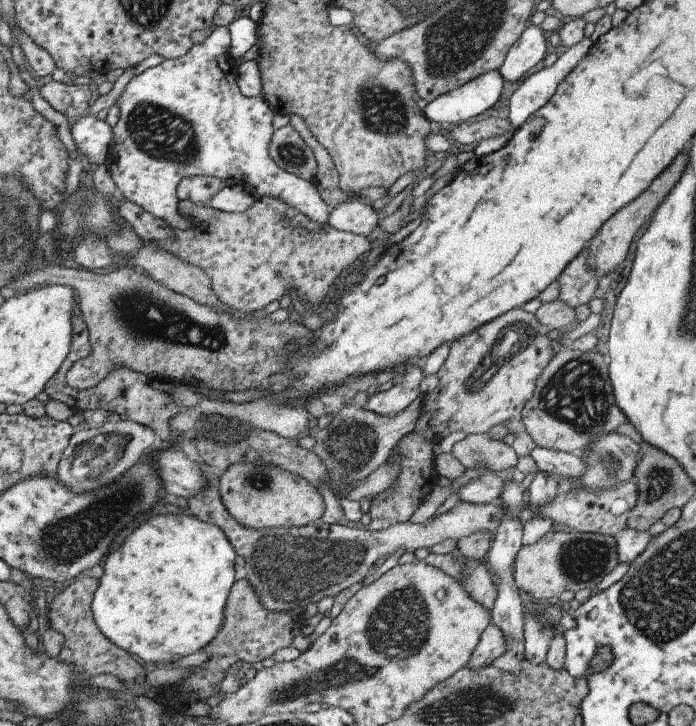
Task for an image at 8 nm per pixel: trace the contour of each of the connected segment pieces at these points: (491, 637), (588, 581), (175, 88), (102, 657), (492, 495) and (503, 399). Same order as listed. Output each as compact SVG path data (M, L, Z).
M490 622L483 630L466 668L473 672L479 672L481 668L486 669L495 658L499 658L503 654L503 646L505 646L505 642L503 642L501 630L493 622Z
M552 528L535 544L520 546L513 562L515 586L542 603L554 601L564 591L576 593L588 588L592 593L596 593L601 578L619 563L615 539L598 533Z
M217 26L203 42L193 44L183 56L165 59L127 82L113 104L119 110L119 120L112 128L113 143L103 162L115 184L116 193L173 227L181 222L176 212L179 180L189 176L211 176L241 186L253 199L277 198L279 202L299 210L299 214L303 214L307 220L326 225L329 209L320 200L313 184L285 173L271 162L267 146L274 132L271 128L274 112L261 96L241 95L236 84L238 66L230 56L229 46L228 26Z
M82 575L60 586L59 594L55 594L53 601L48 605L47 622L63 636L63 645L57 658L63 664L75 664L89 678L99 674L117 676L125 684L124 688L129 690L133 686L135 675L135 665L131 662L131 656L106 640L92 618L90 604L97 586L98 579Z
M487 473L473 478L467 483L459 484L454 490L459 491L459 501L469 504L490 504L497 501L505 480L497 478L497 474Z
M517 307L487 322L481 329L473 330L471 334L451 342L449 354L436 373L436 388L429 395L422 395L421 413L412 432L421 434L427 442L433 444L451 432L463 432L468 435L485 433L495 425L504 425L507 434L514 435L512 448L517 457L530 455L534 443L521 422L521 410L535 390L535 380L539 378L547 362L555 356L551 348L551 339L546 337L549 331L550 328L541 326L533 314L523 312L521 307Z

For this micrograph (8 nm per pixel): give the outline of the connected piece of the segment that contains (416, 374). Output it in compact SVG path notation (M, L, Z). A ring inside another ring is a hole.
M419 360L413 366L408 368L407 374L403 376L401 382L391 386L385 392L378 392L371 394L363 409L379 416L393 416L397 415L401 410L405 410L416 397L420 396L418 393L418 386L421 378L422 360Z

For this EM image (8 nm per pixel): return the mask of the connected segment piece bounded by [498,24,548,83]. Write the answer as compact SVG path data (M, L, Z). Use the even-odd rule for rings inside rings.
M527 25L517 40L513 42L498 72L503 80L516 83L530 68L545 57L547 35L538 26Z

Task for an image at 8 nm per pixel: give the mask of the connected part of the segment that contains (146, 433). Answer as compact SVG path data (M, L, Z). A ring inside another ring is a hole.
M110 419L97 428L78 430L71 434L56 467L56 480L73 494L87 494L90 490L111 484L149 449L155 447L162 448L163 443L151 428L131 420Z

